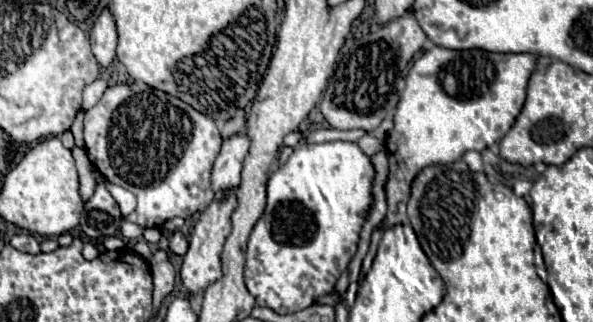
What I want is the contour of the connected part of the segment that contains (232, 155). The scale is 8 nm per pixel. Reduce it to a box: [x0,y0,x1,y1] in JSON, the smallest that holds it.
[212,132,250,192]

